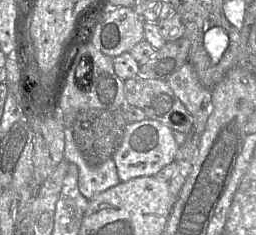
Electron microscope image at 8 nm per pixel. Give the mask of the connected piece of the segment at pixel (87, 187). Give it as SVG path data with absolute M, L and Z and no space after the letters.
M64 128L64 141L64 159L78 167L78 187L87 200L120 183L112 158L100 166L91 167L75 146L71 128Z

